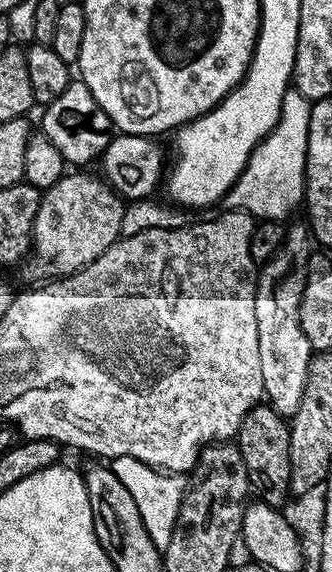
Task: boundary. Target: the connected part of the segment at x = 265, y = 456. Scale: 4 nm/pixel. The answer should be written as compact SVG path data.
M258 403L243 419L235 438L238 451L243 455L243 463L247 463L247 475L249 476L249 488L255 491L260 500L274 507L284 506L285 500L290 500L289 484L291 483L291 455L289 454L289 427L290 422L280 417L268 403Z

